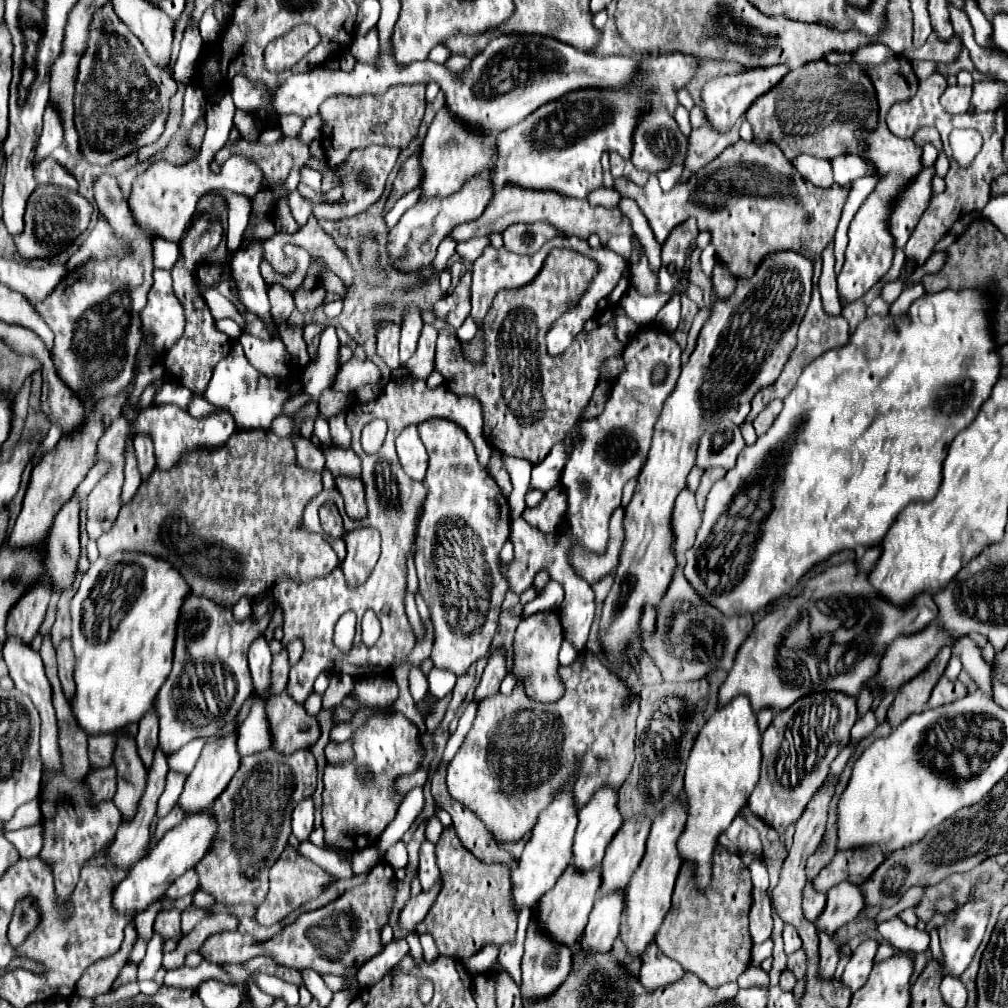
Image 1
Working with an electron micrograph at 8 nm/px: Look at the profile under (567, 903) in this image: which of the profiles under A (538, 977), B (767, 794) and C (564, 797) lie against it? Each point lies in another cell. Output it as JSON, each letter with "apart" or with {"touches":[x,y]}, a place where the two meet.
{"A":{"touches":[550,937]},"B":"apart","C":{"touches":[553,886]}}

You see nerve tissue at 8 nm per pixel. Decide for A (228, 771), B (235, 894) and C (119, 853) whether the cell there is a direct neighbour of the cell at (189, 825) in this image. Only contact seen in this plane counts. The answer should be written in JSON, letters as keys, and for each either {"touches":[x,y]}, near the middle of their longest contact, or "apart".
{"A":{"touches":[197,812]},"B":{"touches":[212,839]},"C":{"touches":[141,858]}}

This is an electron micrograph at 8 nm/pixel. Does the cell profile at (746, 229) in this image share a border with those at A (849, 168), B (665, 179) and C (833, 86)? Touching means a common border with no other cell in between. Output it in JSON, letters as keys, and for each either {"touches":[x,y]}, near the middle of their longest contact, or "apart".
{"A":{"touches":[842,183]},"B":{"touches":[662,188]},"C":{"touches":[777,145]}}

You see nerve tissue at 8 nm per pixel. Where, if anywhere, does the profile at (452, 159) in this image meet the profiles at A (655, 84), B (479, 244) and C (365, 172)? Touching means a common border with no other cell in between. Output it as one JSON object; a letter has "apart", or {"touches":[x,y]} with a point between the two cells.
{"A":{"touches":[495,155]},"B":"apart","C":"apart"}

